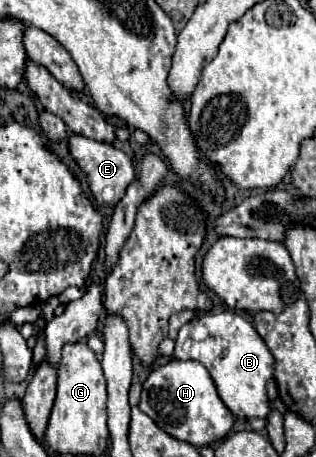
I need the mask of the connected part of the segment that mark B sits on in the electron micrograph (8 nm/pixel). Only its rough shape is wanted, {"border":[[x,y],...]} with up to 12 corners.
{"border":[[235,312],[187,322],[173,356],[201,362],[239,418],[265,418],[273,356]]}

